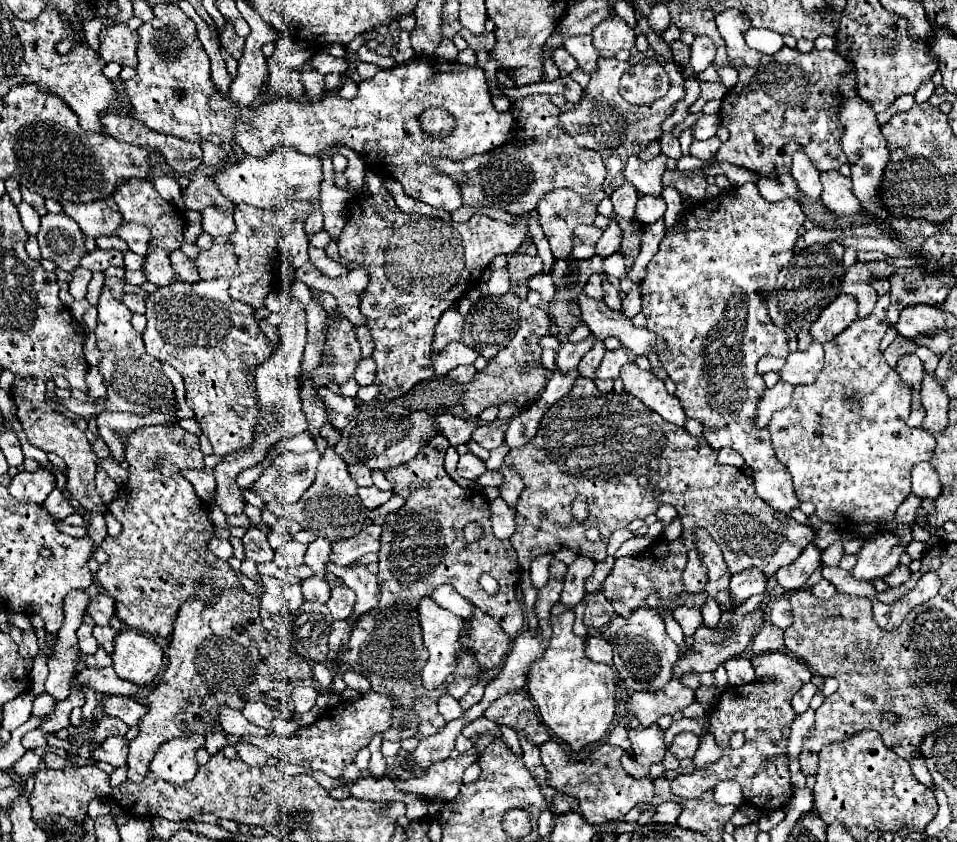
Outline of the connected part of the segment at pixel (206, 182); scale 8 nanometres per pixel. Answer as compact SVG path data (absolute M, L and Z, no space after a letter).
M198 172L190 178L190 184L182 190L182 198L184 198L184 206L188 210L196 210L196 212L206 208L208 204L216 204L224 210L234 208L234 204L222 196L222 192L216 188L216 184L212 184L212 178L202 172Z

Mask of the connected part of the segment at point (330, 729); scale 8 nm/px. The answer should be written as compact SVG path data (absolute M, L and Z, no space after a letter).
M368 692L358 700L344 700L338 706L324 710L314 724L298 728L298 732L292 738L244 736L244 742L254 744L256 748L264 750L268 756L276 758L278 762L292 762L292 764L306 766L312 770L320 770L328 774L330 778L338 778L342 770L354 762L354 756L358 754L358 750L370 744L370 738L374 734L388 730L390 716L392 716L390 698L380 696L376 692Z

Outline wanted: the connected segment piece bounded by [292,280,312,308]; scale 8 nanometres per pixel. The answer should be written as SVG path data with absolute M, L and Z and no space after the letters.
M294 280L294 284L292 284L292 290L298 290L298 302L302 304L302 308L306 308L306 304L310 302L310 298L312 298L312 294L310 294L310 288L304 284L304 282L300 282L300 280Z

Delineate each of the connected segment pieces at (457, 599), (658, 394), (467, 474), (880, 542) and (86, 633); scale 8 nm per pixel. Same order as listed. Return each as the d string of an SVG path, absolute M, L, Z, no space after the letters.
M444 584L440 588L436 588L436 592L432 592L432 600L440 606L440 608L446 608L450 612L454 612L456 616L460 618L470 618L472 616L472 610L474 610L474 604L468 602L466 598L462 598L452 586Z
M628 362L622 368L620 378L624 382L626 392L640 398L648 408L658 412L666 422L672 422L672 424L684 428L686 414L682 410L682 404L676 396L670 396L666 392L662 380L658 380L656 376L652 376L646 370L640 370L634 362Z
M464 454L464 456L460 456L460 462L458 462L458 474L462 476L462 478L468 478L468 480L476 480L480 474L484 474L486 472L486 464L480 460L480 458L476 458L474 454Z
M878 532L874 538L864 540L852 576L856 580L882 578L898 566L898 558L904 552L906 544L900 544L898 536L894 536L892 532Z
M84 616L84 622L78 628L78 632L76 632L76 636L78 636L78 648L80 648L80 652L84 656L96 654L96 650L98 650L98 642L92 636L92 628L94 628L94 620L90 616Z

